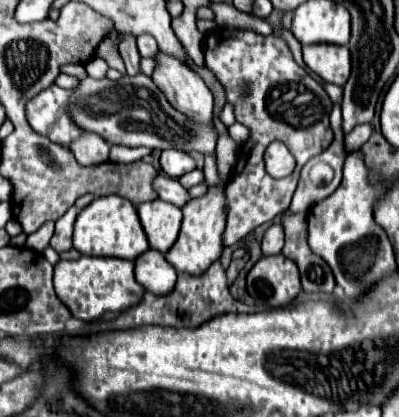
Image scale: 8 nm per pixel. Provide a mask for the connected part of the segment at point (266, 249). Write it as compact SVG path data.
M274 223L266 229L262 239L262 253L264 255L276 255L284 247L284 229L280 223Z

